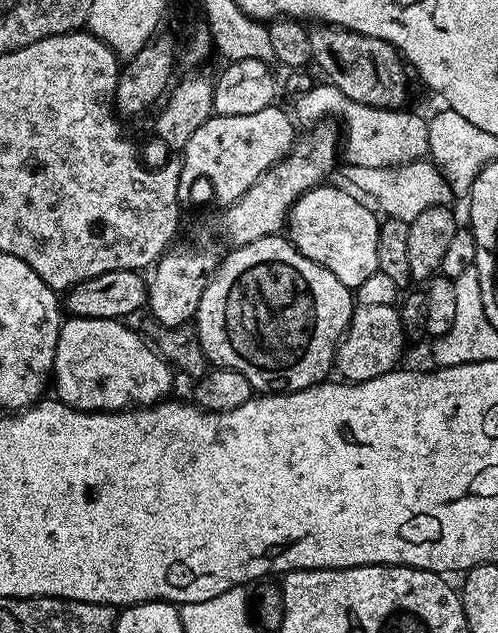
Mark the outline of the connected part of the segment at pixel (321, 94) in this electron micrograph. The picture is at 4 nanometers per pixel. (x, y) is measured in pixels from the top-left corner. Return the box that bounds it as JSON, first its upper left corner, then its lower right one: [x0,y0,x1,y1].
[292,84,429,169]

